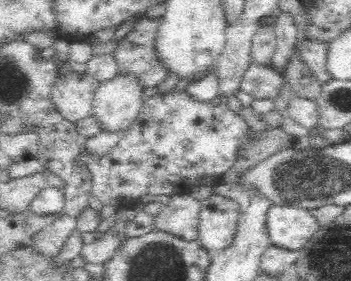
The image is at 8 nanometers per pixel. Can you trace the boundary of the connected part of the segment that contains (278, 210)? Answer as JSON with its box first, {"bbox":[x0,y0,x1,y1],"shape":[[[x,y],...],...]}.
{"bbox":[264,205,319,251],"shape":[[[275,205],[265,212],[264,226],[270,245],[287,251],[303,249],[319,229],[309,211]]]}

